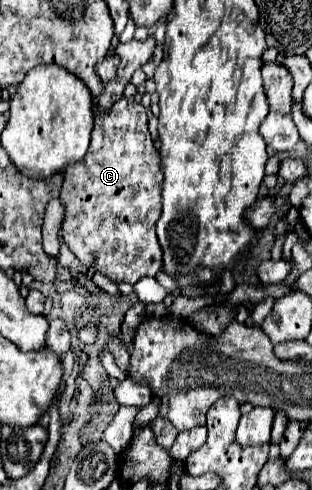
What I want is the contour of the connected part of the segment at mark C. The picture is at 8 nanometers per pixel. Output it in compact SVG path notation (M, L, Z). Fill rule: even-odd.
M122 98L118 100L118 104L112 106L106 116L96 120L96 126L92 130L92 144L84 160L70 164L64 170L64 184L60 192L60 200L66 208L62 222L64 242L70 246L70 250L82 264L98 268L98 272L106 274L112 282L156 276L162 270L162 250L154 230L162 210L160 190L160 156L148 132L146 108L142 104L136 104L134 100Z

